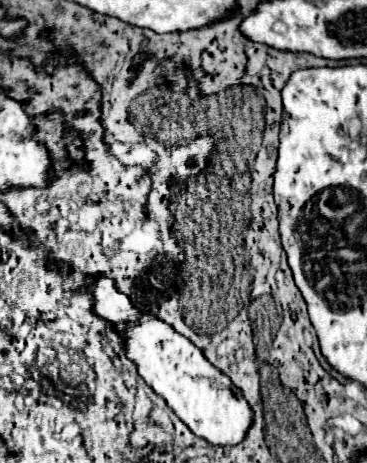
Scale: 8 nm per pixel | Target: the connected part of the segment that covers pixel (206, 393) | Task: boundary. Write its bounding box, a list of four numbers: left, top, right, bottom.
[92,277,254,447]

